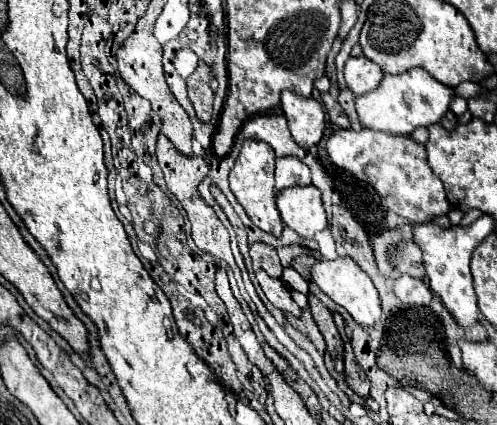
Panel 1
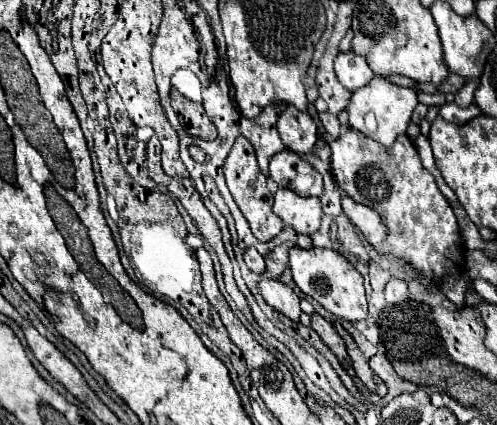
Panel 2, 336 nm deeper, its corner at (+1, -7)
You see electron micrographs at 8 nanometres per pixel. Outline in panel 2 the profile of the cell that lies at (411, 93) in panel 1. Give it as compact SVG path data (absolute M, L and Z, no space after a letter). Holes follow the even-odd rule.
M375 76L369 84L355 90L351 96L351 102L347 106L349 124L351 128L359 130L373 140L381 142L383 146L391 146L399 134L405 134L407 124L411 122L411 112L417 106L417 92L411 88L403 88L397 84L391 84L379 76Z

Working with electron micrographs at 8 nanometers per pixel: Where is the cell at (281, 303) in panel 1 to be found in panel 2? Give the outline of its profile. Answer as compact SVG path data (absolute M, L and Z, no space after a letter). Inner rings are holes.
M261 278L259 290L261 290L263 300L271 308L275 308L277 312L285 314L293 322L299 322L299 314L301 314L299 296L287 284L283 284L279 280L273 280L273 278Z

